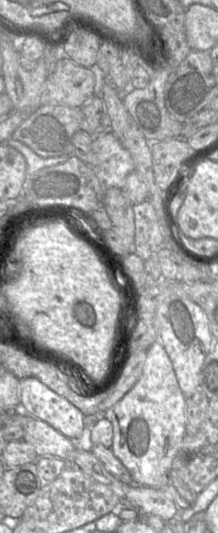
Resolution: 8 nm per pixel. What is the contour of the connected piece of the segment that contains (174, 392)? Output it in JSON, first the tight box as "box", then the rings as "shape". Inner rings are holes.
{"box":[104,341,186,488],"shape":[[[155,341],[146,351],[137,383],[104,413],[113,426],[111,450],[136,484],[151,488],[161,488],[166,484],[174,457],[186,435],[185,402],[172,362],[162,343]]]}

